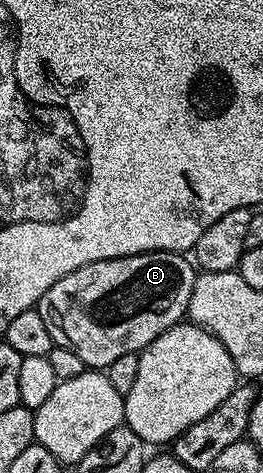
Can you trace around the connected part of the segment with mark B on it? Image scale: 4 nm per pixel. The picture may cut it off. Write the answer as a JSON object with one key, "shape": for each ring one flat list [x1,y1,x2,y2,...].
{"shape":[[148,251,83,265,75,269,75,273,67,273,67,277,55,281,55,285,51,285,47,293,43,293,35,309,47,324,56,346,71,349,71,353,77,354,85,362,86,368,107,369,111,361,118,357,144,351,147,345,151,345,151,341,155,341,155,337,186,318,191,289,198,272,194,264,188,258,185,260,185,257,176,251]]}

